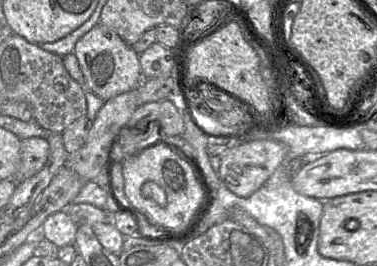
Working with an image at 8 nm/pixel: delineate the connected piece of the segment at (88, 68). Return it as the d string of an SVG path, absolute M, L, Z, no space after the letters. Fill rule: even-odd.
M98 23L74 48L81 71L85 78L85 89L107 101L117 95L139 87L143 81L139 55L114 31Z

